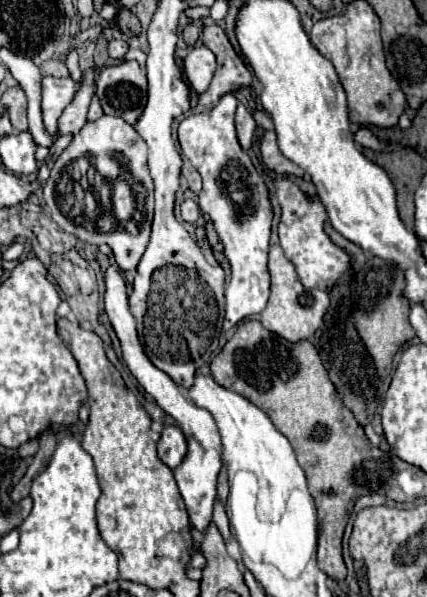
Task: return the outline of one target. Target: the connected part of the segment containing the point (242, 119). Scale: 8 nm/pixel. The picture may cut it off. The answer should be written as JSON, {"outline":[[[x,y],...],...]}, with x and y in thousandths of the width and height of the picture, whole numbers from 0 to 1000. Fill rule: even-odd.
{"outline":[[[557,173],[557,186],[553,186],[553,219],[557,219],[562,243],[567,243],[571,250],[585,250],[595,216],[600,216],[600,206],[595,206],[590,189],[585,189],[567,173]]]}

